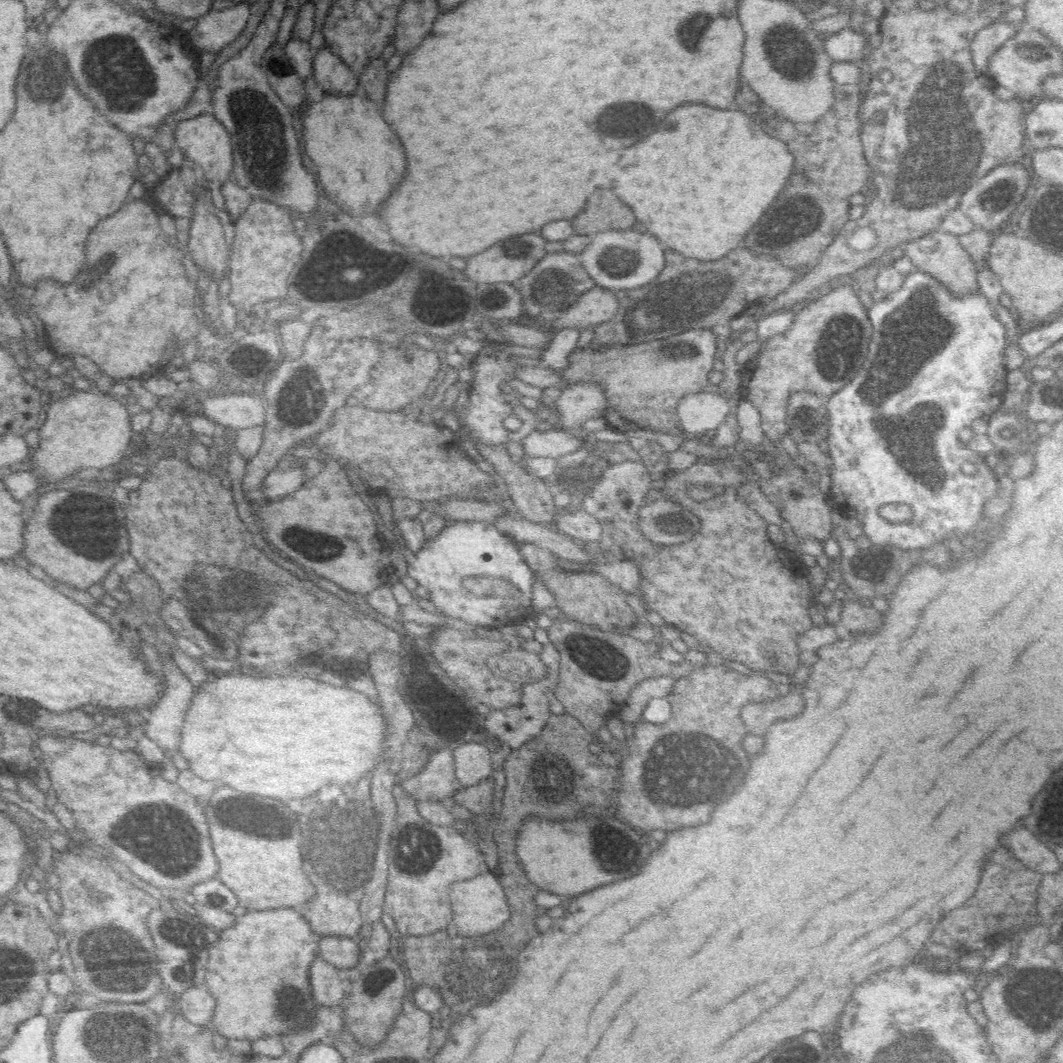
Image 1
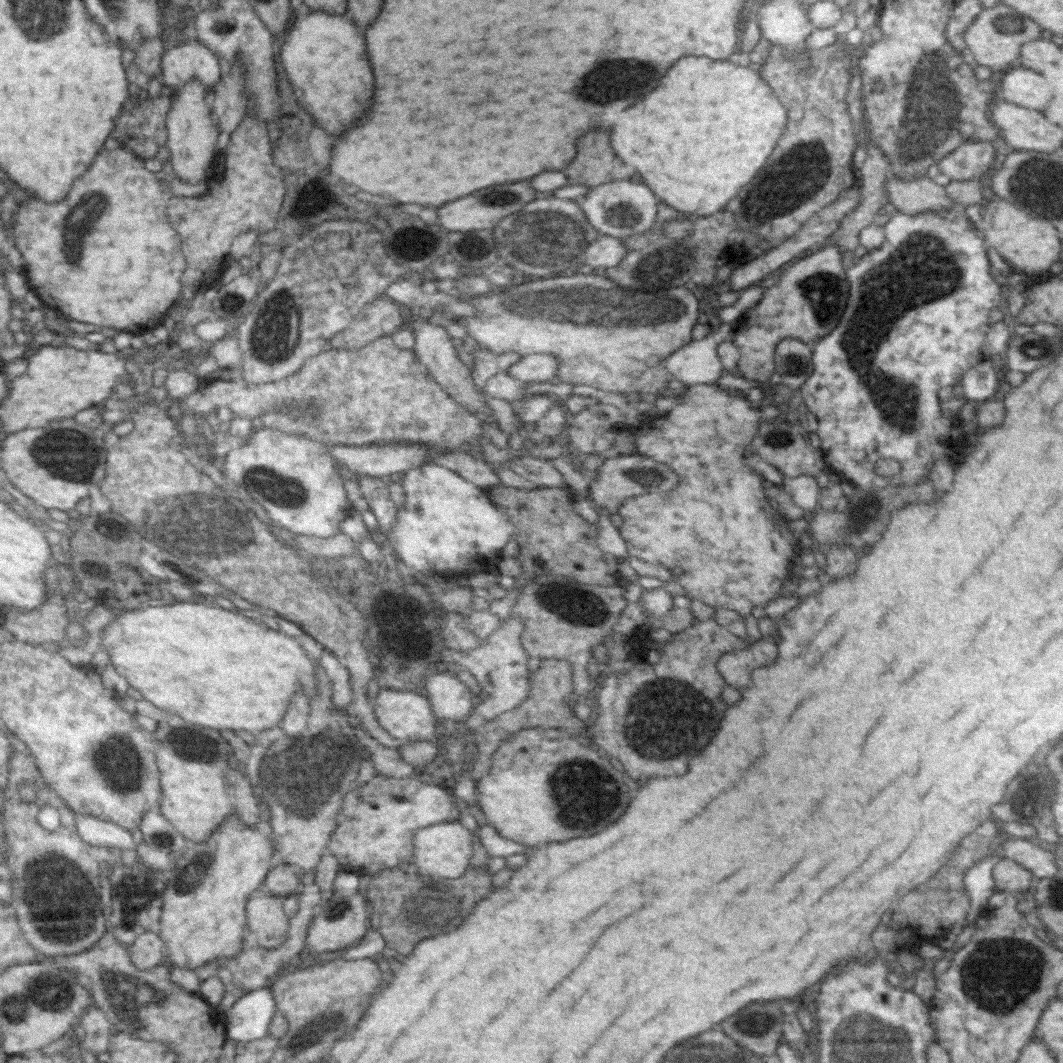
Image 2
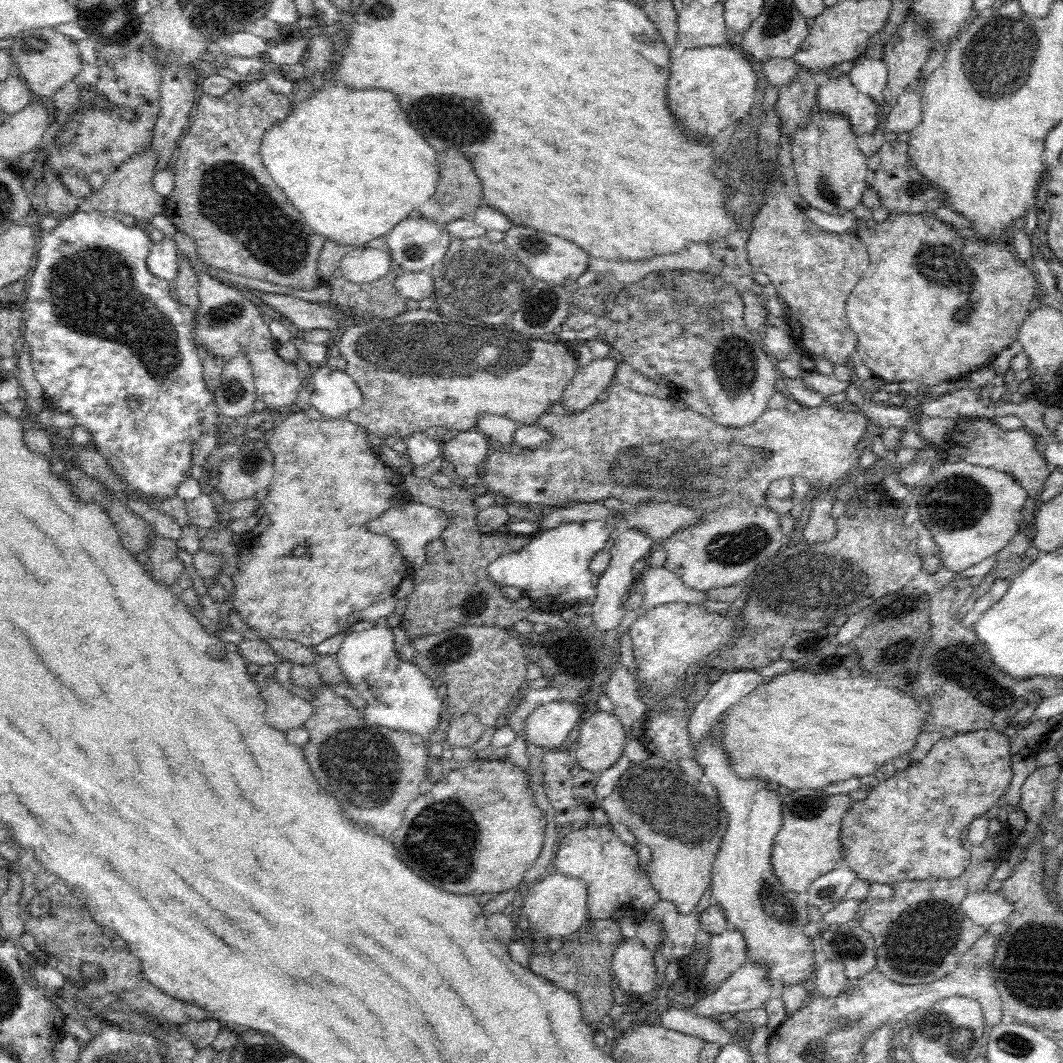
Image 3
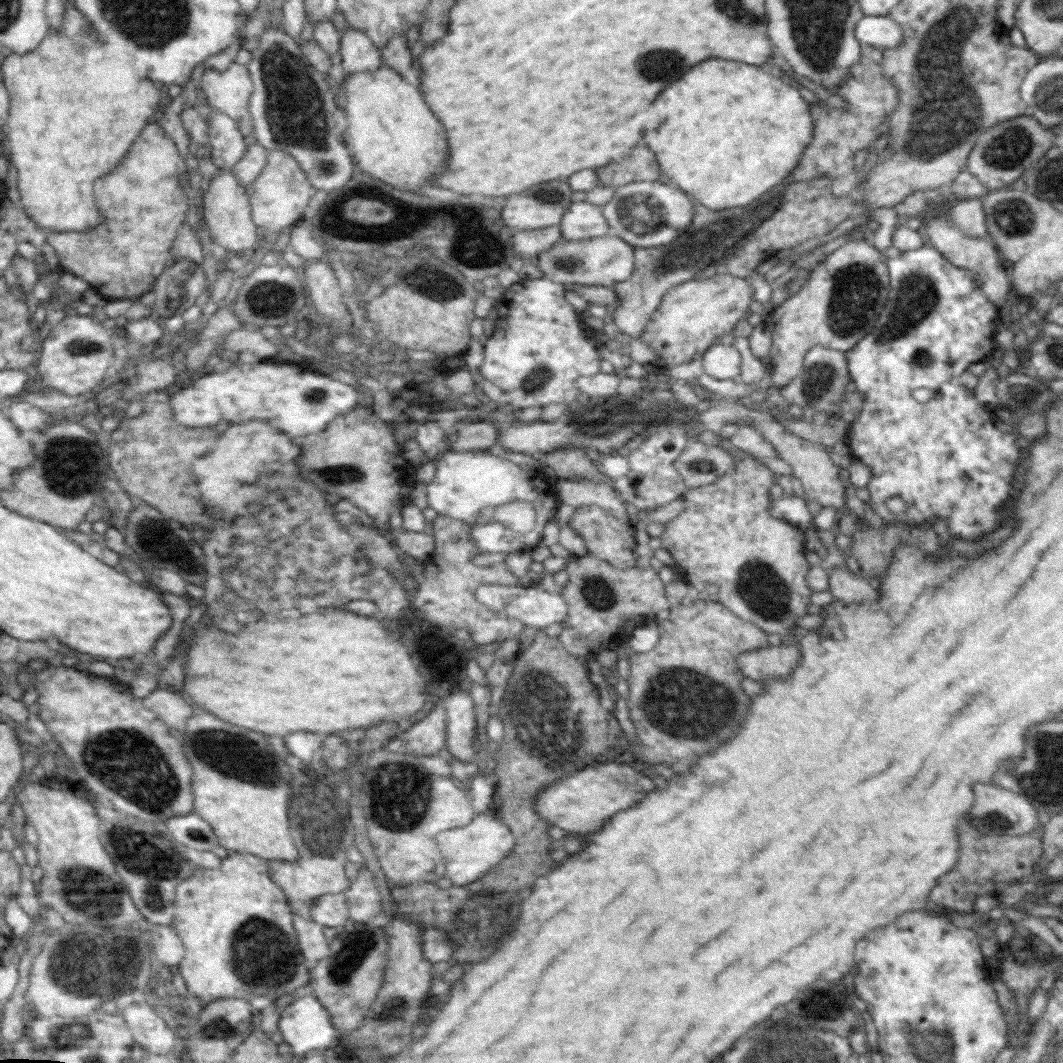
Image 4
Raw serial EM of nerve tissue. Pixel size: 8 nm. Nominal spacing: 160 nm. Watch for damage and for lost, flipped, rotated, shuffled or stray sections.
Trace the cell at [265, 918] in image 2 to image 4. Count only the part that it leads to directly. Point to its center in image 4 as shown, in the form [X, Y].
[310, 937]

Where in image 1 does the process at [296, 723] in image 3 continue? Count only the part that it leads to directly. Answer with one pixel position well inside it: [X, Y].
[758, 718]

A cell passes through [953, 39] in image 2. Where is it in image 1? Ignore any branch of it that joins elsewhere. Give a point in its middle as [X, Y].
[987, 41]

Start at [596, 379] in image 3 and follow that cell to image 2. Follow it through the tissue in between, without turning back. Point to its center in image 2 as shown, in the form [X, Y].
[433, 348]

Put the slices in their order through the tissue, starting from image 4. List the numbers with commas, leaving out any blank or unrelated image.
4, 1, 2, 3

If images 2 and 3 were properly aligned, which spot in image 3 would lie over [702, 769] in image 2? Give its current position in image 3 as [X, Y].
[317, 806]

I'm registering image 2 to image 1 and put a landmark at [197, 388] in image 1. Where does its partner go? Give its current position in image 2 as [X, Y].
[182, 330]

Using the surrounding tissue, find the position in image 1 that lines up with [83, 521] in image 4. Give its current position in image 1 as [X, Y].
[107, 586]

